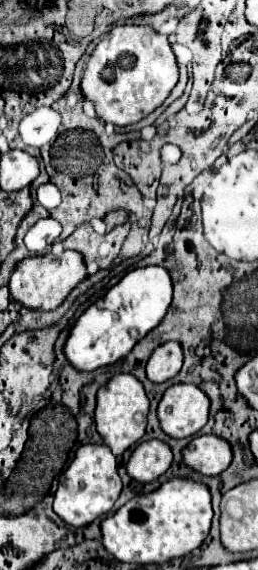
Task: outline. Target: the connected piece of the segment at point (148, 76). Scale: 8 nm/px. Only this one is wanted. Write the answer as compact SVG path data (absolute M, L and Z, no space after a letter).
M149 25L113 27L91 53L81 81L83 97L95 103L97 115L105 123L133 125L153 113L179 81L179 65L171 43Z

